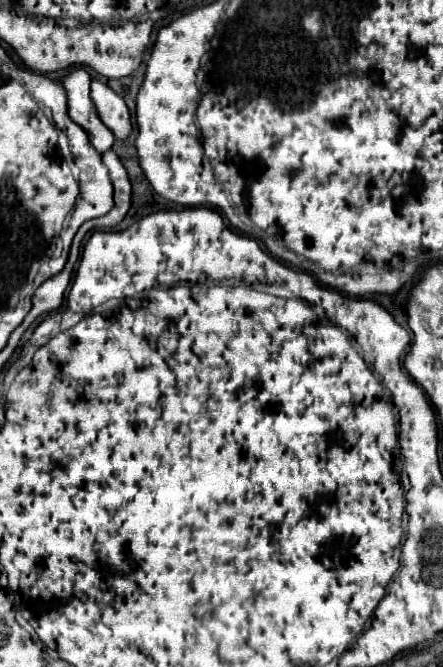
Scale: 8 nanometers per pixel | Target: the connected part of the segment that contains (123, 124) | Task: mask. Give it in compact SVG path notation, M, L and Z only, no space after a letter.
M92 80L90 98L104 126L108 126L118 140L126 140L132 132L130 112L126 102L114 90L110 90L104 82L98 82L98 80Z

